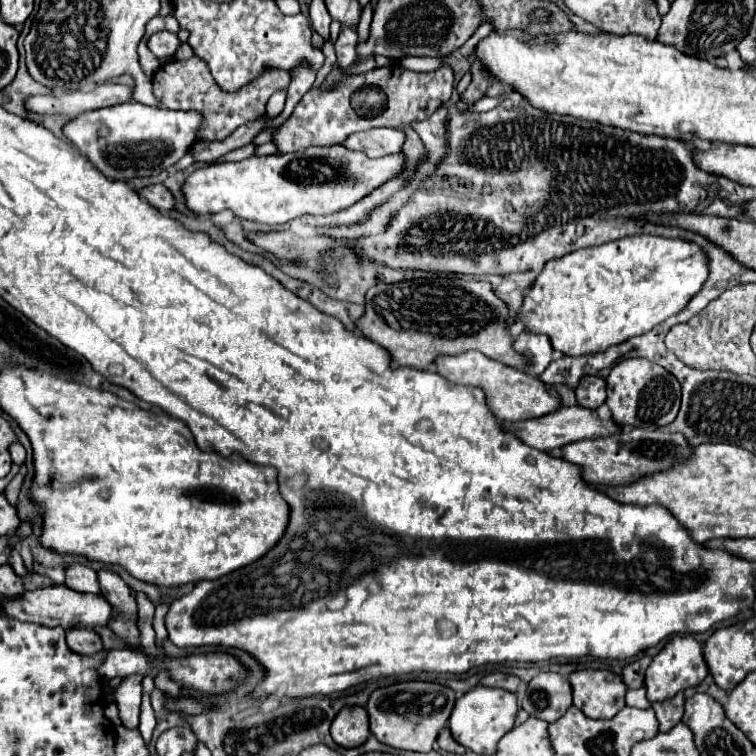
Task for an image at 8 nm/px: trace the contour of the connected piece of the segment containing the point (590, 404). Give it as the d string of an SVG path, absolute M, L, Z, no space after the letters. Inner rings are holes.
M582 377L580 385L576 387L576 399L582 407L598 409L606 401L606 381L602 377Z

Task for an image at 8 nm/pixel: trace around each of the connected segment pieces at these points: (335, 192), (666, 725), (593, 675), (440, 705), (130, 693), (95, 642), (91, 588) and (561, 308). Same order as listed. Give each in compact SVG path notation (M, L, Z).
M344 145L308 147L302 153L276 153L276 155L266 155L266 157L252 155L238 163L224 161L224 163L204 165L186 179L184 195L186 195L188 209L196 215L206 215L206 213L210 215L222 209L232 209L234 215L240 219L266 223L266 225L278 225L278 223L288 223L302 215L330 215L330 213L348 209L350 205L368 197L374 189L378 189L392 177L400 175L404 165L406 165L404 153L392 153L386 157L370 159L366 153L350 151Z
M680 691L678 695L674 695L674 699L654 703L652 707L654 707L656 719L660 723L660 731L668 731L676 723L680 723L680 719L682 719L682 713L684 713L684 693Z
M582 669L570 675L574 705L594 719L612 719L626 703L626 685L610 671Z
M406 681L376 689L366 705L366 711L370 715L370 731L380 743L394 749L428 753L432 751L438 733L444 729L454 701L456 693L452 689L430 681Z
M130 675L116 689L116 703L120 707L120 719L126 727L138 727L140 699L142 699L142 677Z
M74 629L66 631L68 647L80 655L94 655L102 649L102 639L94 629Z
M72 563L64 569L64 573L66 573L66 581L64 581L66 587L74 591L82 591L82 593L100 593L98 577L94 569L82 563Z
M638 233L610 243L584 247L544 265L536 277L524 305L518 313L526 321L526 329L550 337L554 349L564 355L588 355L618 345L630 337L644 335L664 319L680 313L708 279L708 255L704 249L686 239L666 239L658 235Z

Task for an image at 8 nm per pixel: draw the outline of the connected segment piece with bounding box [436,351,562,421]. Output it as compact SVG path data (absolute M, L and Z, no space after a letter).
M468 351L468 353L456 355L456 357L440 357L436 361L436 365L438 365L438 373L442 377L446 377L448 381L452 381L456 385L480 387L486 393L488 407L502 421L536 419L536 417L554 413L556 409L562 407L560 395L552 395L548 391L548 387L538 377L530 377L524 371L518 371L514 367L502 365L498 361L492 361L492 359L484 357L484 355L480 355L478 351Z

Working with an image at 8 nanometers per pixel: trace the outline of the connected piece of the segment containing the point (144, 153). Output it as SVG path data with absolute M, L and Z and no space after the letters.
M134 101L86 111L64 127L64 135L106 177L126 181L130 177L158 175L160 171L172 167L198 141L200 127L202 115L198 111L170 111Z

